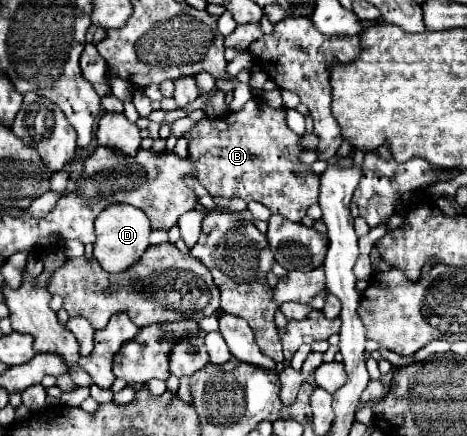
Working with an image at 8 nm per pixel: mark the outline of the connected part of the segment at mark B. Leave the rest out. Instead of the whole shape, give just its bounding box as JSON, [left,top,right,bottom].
[187,98,319,222]

